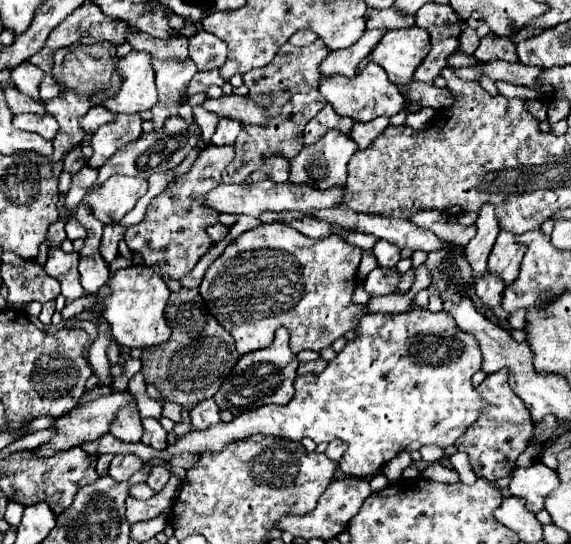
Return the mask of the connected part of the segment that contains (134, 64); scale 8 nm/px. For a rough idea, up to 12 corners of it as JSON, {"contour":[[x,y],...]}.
{"contour":[[151,55],[119,59],[123,85],[101,105],[113,113],[149,111],[157,103]]}

